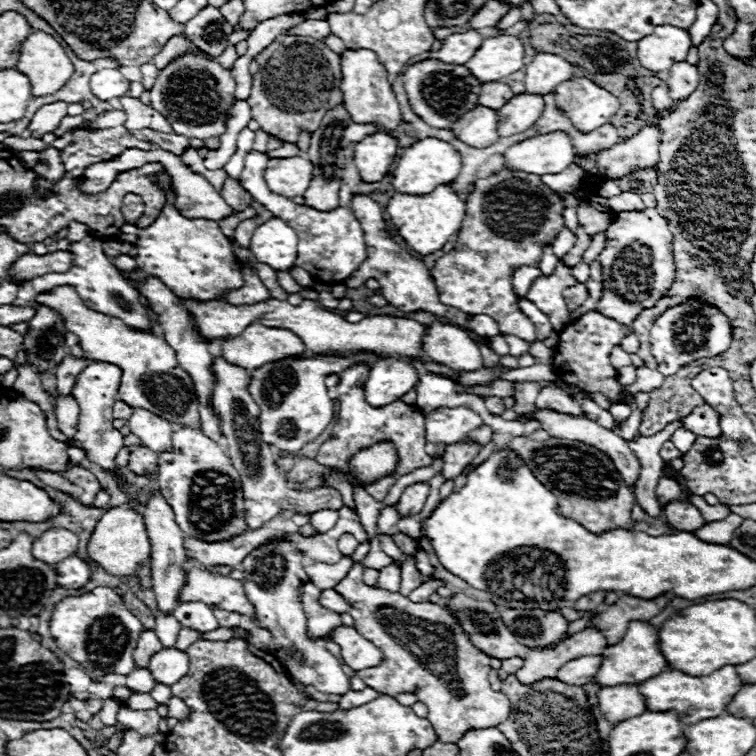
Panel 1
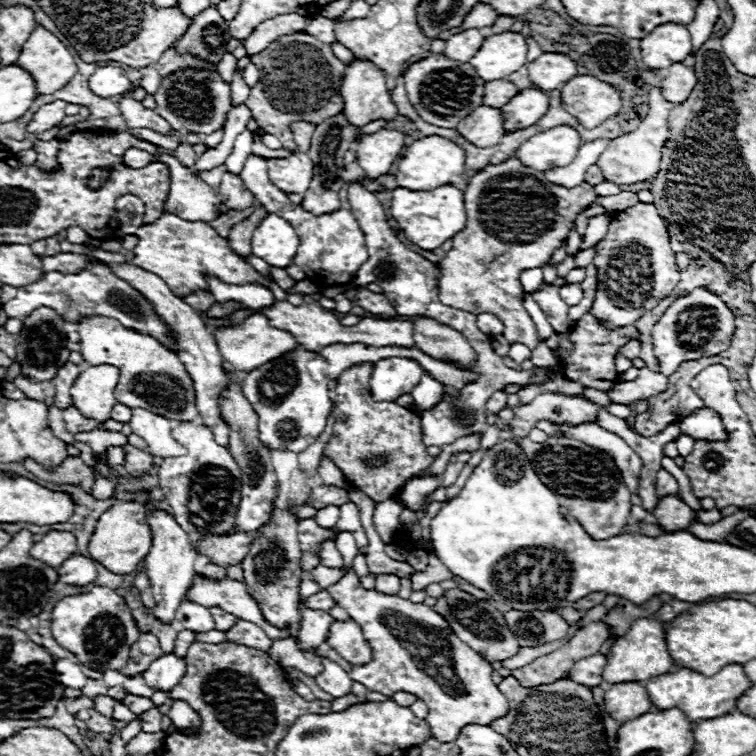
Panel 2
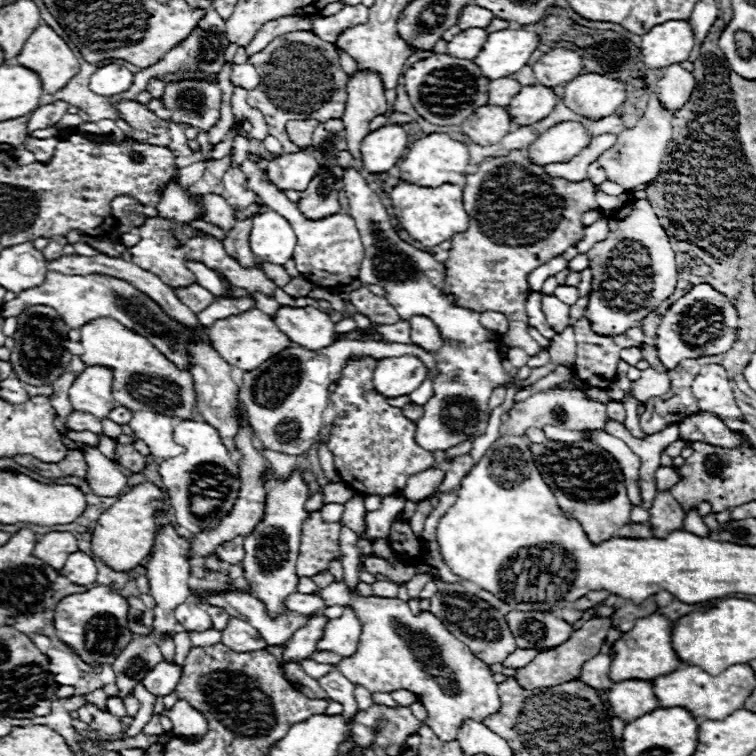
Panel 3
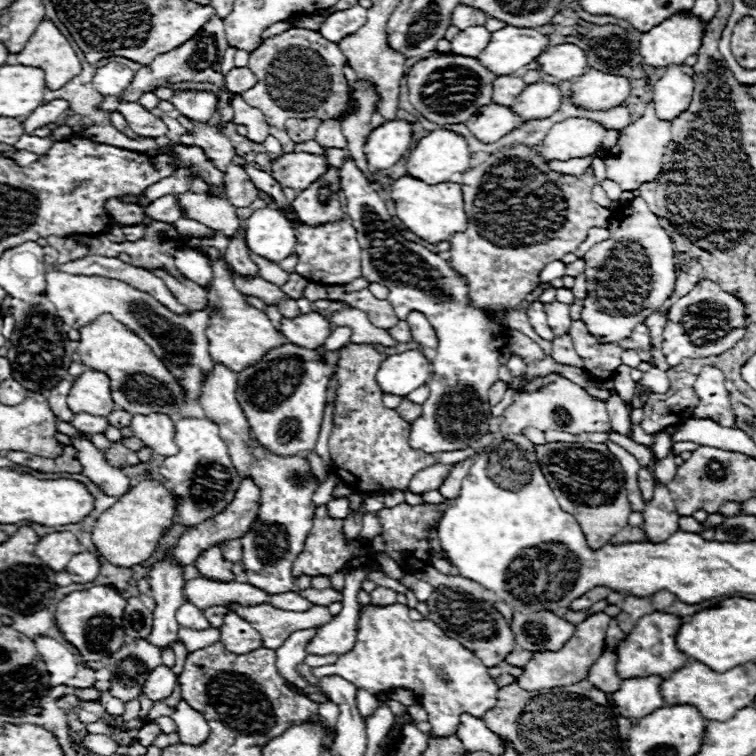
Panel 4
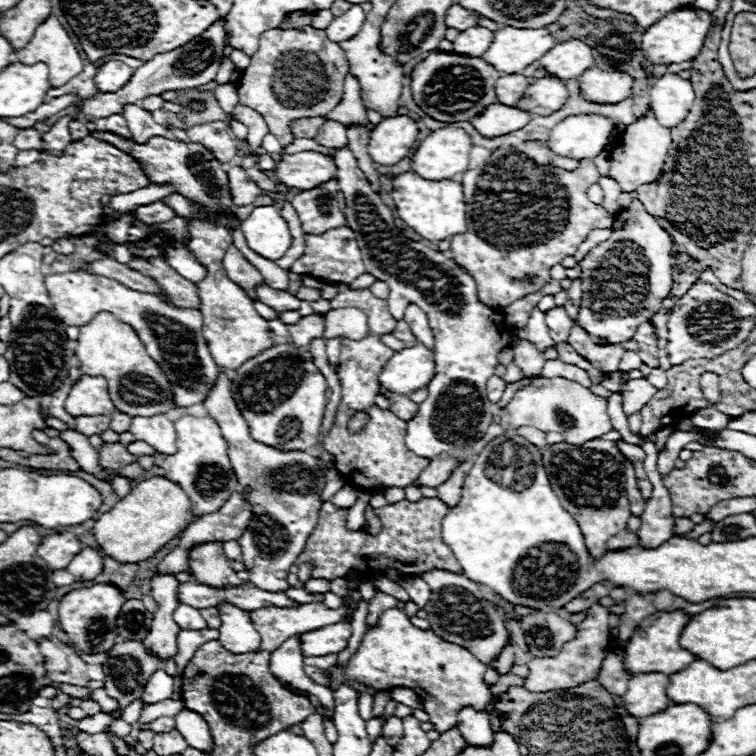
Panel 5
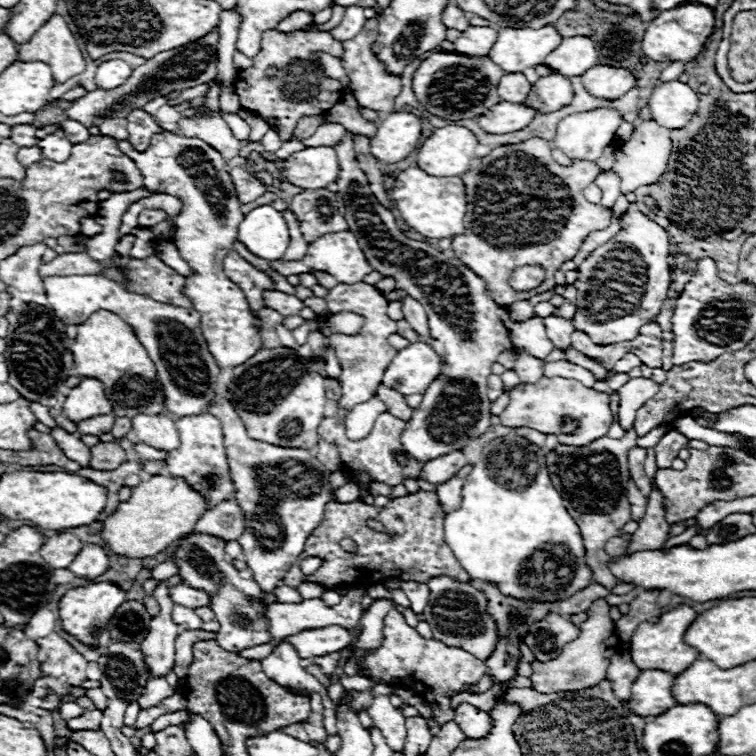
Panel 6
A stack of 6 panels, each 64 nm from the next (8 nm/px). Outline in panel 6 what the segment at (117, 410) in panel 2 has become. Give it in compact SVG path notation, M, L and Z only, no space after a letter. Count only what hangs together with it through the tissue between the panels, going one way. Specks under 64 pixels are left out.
M116 418L110 434L112 434L116 440L122 440L130 430L132 430L132 422L130 422L128 418Z

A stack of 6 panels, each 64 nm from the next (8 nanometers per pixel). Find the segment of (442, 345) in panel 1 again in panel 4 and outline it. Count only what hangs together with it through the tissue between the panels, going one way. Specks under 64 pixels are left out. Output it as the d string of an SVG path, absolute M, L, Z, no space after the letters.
M412 310L406 318L406 322L410 324L410 330L412 330L412 338L422 346L422 348L436 348L438 346L438 338L436 338L436 332L434 328L430 326L430 322L426 320L424 314L420 314L418 310Z

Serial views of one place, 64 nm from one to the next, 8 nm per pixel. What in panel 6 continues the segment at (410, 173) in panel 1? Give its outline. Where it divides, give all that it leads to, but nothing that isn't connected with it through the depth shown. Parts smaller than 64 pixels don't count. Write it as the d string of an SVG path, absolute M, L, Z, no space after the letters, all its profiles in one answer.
M464 126L436 128L418 150L418 166L430 176L462 176L476 156L478 138Z

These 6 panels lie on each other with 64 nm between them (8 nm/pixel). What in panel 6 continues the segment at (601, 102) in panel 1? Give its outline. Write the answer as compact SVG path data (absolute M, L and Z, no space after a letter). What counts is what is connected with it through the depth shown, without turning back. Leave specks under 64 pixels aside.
M596 64L582 74L582 82L590 94L614 100L636 86L636 76L622 66Z

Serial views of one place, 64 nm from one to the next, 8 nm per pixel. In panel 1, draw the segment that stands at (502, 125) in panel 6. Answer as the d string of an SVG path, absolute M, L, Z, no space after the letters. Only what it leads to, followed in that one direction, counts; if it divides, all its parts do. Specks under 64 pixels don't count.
M476 106L474 110L466 112L460 122L452 126L452 132L474 148L486 148L498 142L498 112L484 110L484 106Z

